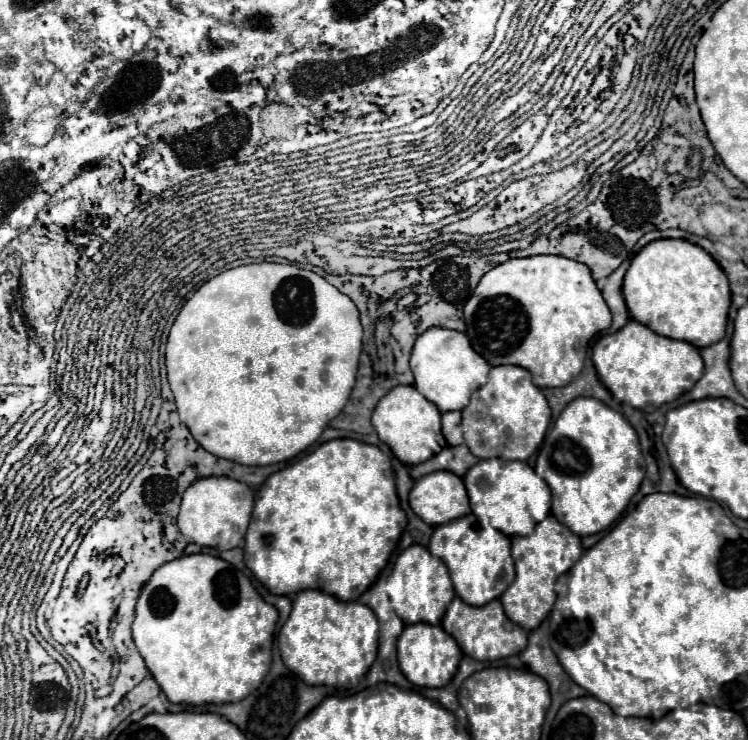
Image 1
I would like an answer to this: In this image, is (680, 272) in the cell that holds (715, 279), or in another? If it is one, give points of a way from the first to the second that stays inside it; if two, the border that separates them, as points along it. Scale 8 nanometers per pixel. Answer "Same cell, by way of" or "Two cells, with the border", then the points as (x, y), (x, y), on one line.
Same cell, by way of (701, 265)

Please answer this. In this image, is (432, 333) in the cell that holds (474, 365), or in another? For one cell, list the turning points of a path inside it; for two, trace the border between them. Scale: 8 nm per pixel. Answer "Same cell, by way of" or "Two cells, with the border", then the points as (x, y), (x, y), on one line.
Same cell, by way of (450, 358)

